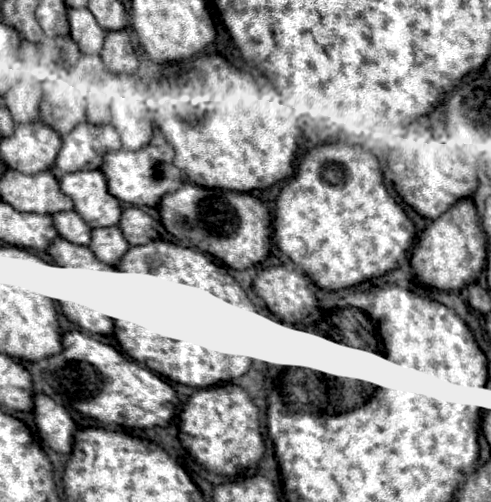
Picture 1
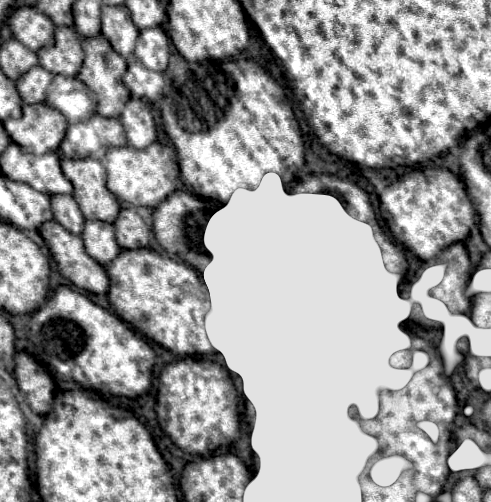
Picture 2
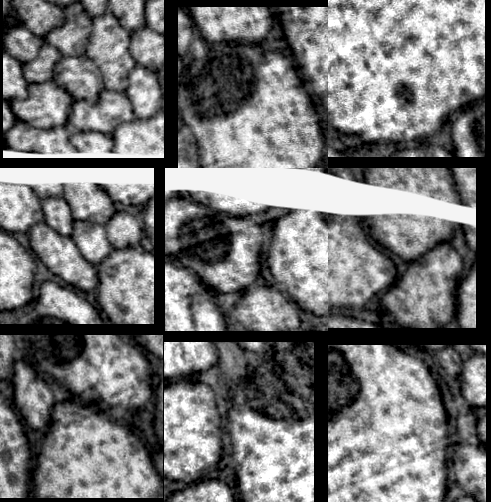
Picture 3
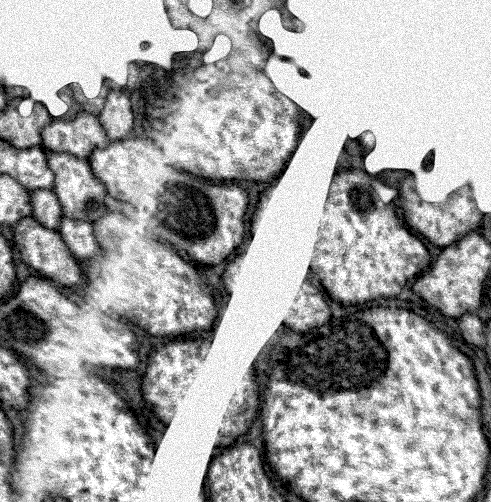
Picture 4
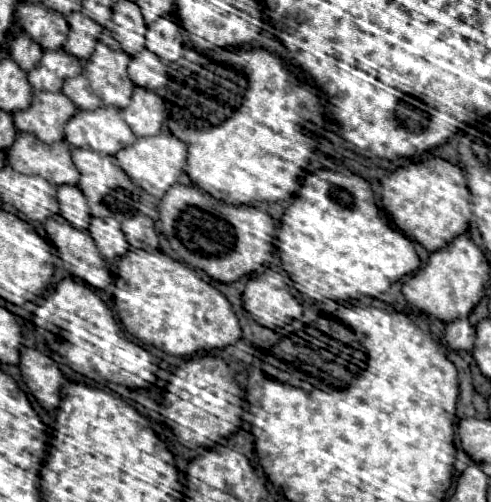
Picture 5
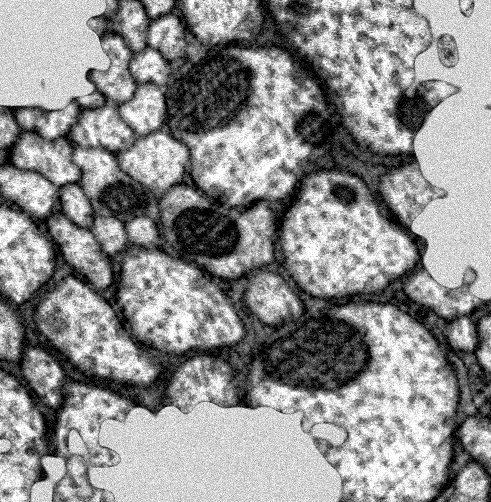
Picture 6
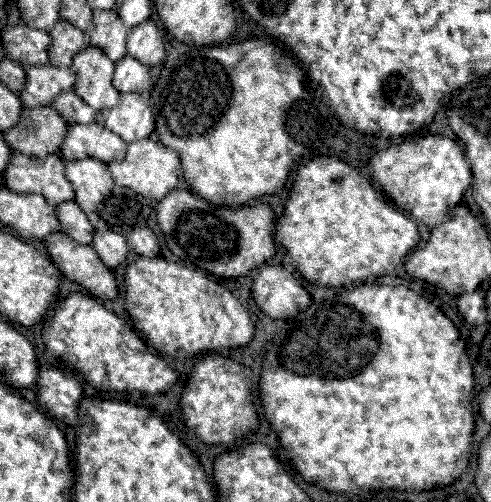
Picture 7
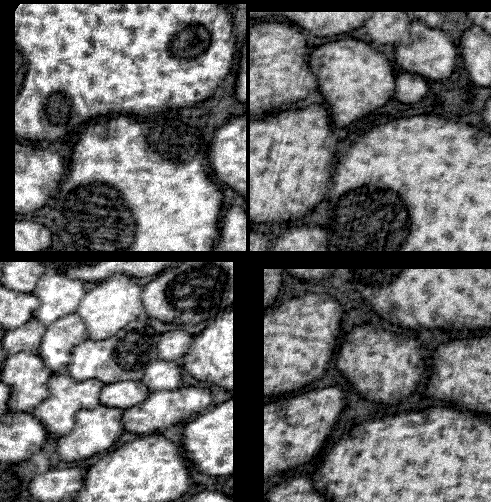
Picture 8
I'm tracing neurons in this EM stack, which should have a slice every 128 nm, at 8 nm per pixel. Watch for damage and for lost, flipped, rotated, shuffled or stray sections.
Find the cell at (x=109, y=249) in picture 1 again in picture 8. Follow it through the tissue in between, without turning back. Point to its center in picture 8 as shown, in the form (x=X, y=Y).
(x=161, y=374)

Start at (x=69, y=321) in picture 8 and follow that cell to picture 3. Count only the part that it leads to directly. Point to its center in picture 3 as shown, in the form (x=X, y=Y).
(x=113, y=108)

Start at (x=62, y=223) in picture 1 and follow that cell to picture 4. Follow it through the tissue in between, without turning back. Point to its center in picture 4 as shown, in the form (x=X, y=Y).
(x=47, y=210)

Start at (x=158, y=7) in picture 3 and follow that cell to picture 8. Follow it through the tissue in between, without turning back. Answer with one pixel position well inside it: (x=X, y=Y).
(x=26, y=237)

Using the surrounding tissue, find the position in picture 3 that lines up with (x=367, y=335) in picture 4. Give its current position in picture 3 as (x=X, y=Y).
(x=337, y=358)

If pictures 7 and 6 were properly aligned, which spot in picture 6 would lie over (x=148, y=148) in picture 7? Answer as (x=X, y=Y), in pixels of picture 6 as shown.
(x=160, y=138)

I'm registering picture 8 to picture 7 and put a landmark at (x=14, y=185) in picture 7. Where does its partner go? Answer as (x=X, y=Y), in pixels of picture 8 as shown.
(x=62, y=432)

